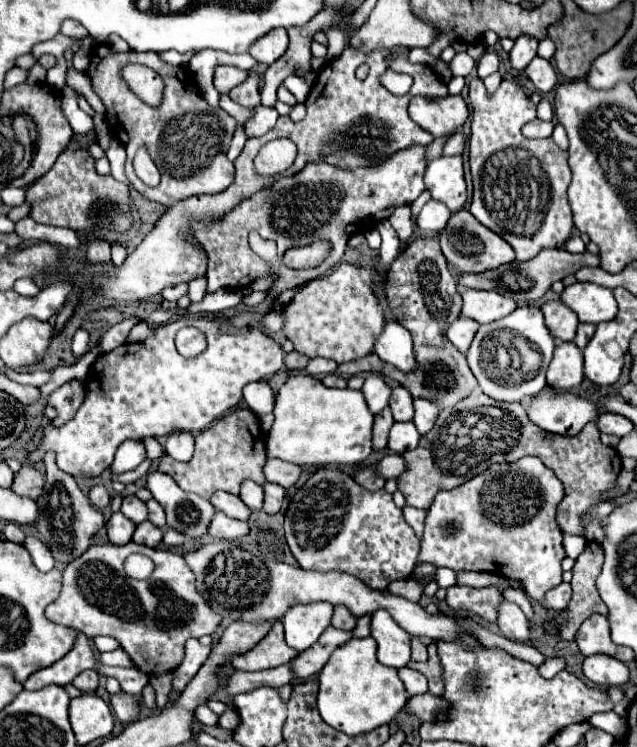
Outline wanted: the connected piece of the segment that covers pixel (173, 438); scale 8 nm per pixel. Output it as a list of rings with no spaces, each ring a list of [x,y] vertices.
[[[180,431],[180,433],[172,433],[166,441],[166,455],[170,455],[172,459],[178,461],[188,461],[194,453],[194,439],[192,433]]]

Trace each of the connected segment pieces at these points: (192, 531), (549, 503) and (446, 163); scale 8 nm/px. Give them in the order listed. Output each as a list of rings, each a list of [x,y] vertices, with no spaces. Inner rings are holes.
[[[160,471],[148,475],[146,487],[152,497],[164,507],[166,525],[170,529],[184,533],[192,541],[208,535],[210,519],[216,513],[210,501],[202,499],[200,495],[182,491],[170,475],[164,475]]]
[[[522,457],[514,463],[492,465],[468,483],[456,489],[442,491],[434,497],[424,525],[422,549],[418,565],[432,563],[454,571],[486,571],[504,575],[508,579],[520,579],[526,587],[528,597],[542,601],[544,593],[562,583],[562,559],[566,557],[562,545],[562,529],[556,523],[558,503],[564,499],[564,487],[560,479],[550,471],[538,457]]]
[[[438,157],[428,163],[424,183],[432,193],[432,199],[446,203],[456,213],[466,203],[466,181],[462,169],[462,157]]]

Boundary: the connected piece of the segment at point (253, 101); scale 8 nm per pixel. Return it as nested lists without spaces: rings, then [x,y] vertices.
[[[250,71],[250,77],[246,79],[246,83],[242,83],[242,85],[238,85],[238,87],[234,87],[232,91],[230,91],[230,97],[232,97],[232,101],[236,101],[236,103],[240,103],[242,107],[258,107],[260,105],[260,99],[258,99],[258,95],[260,95],[260,91],[258,91],[258,75],[254,73],[254,71]]]

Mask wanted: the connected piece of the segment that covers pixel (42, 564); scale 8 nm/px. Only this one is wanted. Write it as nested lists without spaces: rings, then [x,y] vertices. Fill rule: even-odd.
[[[26,537],[24,545],[28,547],[32,559],[34,559],[34,565],[40,569],[40,571],[52,571],[54,569],[54,559],[52,559],[52,553],[46,551],[44,543],[36,537]]]

